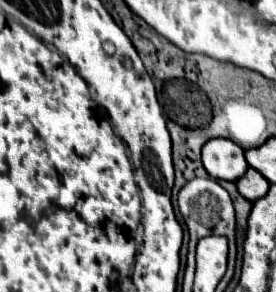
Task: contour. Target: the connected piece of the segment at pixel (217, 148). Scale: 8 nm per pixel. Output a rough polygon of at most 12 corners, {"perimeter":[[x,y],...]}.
{"perimeter":[[225,138],[203,146],[211,178],[235,182],[249,168],[243,148]]}

